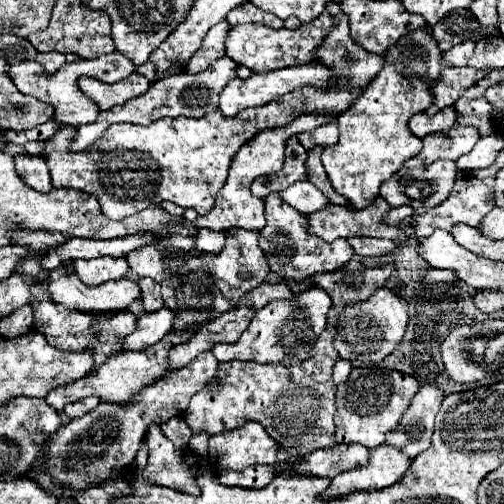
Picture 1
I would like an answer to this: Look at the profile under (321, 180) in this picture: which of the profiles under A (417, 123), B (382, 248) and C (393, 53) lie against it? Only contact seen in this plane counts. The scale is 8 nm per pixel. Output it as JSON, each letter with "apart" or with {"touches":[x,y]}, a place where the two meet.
{"A":"apart","B":"apart","C":{"touches":[329,179]}}

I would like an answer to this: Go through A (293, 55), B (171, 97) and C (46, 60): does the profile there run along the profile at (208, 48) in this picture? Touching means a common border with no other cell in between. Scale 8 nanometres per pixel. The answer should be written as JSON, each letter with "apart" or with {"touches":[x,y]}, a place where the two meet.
{"A":{"touches":[224,39]},"B":{"touches":[206,68]},"C":"apart"}

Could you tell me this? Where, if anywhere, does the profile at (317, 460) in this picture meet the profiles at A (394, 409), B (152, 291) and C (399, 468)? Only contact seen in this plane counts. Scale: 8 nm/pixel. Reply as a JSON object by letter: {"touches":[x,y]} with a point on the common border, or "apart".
{"A":{"touches":[355,442]},"B":"apart","C":{"touches":[355,467]}}

